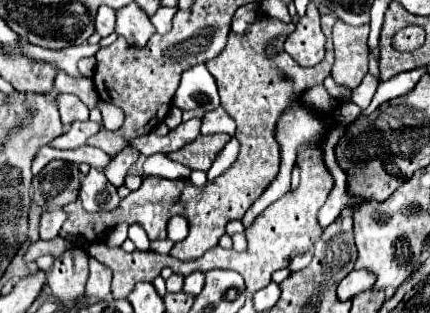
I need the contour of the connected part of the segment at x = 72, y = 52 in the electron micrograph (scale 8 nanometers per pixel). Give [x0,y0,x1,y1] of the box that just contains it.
[22,41,100,77]

